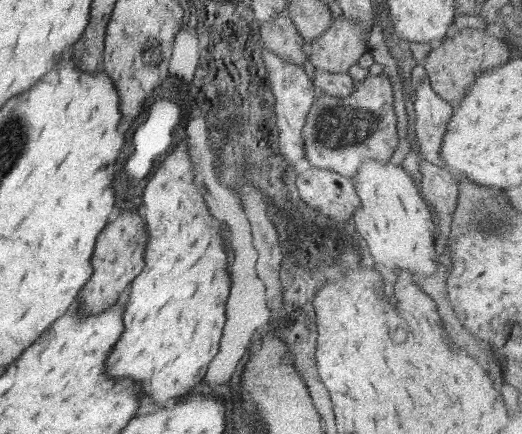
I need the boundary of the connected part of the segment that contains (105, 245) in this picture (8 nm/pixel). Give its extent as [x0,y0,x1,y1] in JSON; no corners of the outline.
[74,212,147,316]

